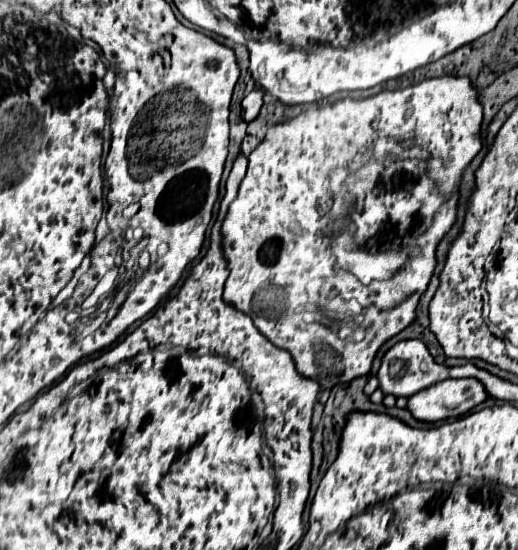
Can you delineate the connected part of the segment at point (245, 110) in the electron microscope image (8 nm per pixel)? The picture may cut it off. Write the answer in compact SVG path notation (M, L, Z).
M254 89L252 93L248 93L244 99L242 99L242 115L244 115L244 121L254 121L260 113L260 107L262 107L262 97L264 97L264 91L262 89Z

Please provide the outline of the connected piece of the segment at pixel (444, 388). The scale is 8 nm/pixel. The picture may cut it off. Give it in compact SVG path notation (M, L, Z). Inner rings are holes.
M446 379L412 395L406 409L416 421L436 423L468 413L486 397L482 383L476 379Z

